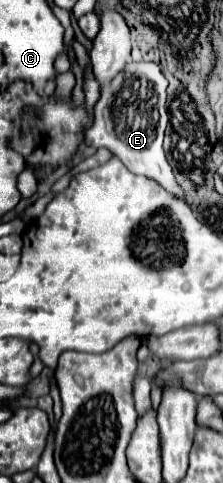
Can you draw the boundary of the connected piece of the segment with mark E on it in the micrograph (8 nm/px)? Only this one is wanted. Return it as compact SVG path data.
M127 63L127 67L109 83L109 87L101 89L101 99L95 105L95 121L85 133L85 143L91 147L95 145L95 149L109 149L131 173L153 179L171 197L185 201L185 191L177 185L173 167L163 151L163 133L169 123L165 89L167 79L157 63Z

